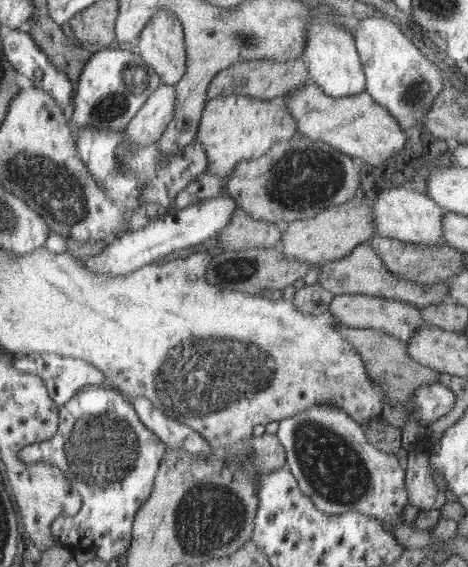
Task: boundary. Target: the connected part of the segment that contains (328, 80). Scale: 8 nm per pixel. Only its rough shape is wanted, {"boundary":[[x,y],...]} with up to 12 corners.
{"boundary":[[330,17],[307,28],[302,59],[328,96],[365,91],[356,38]]}

